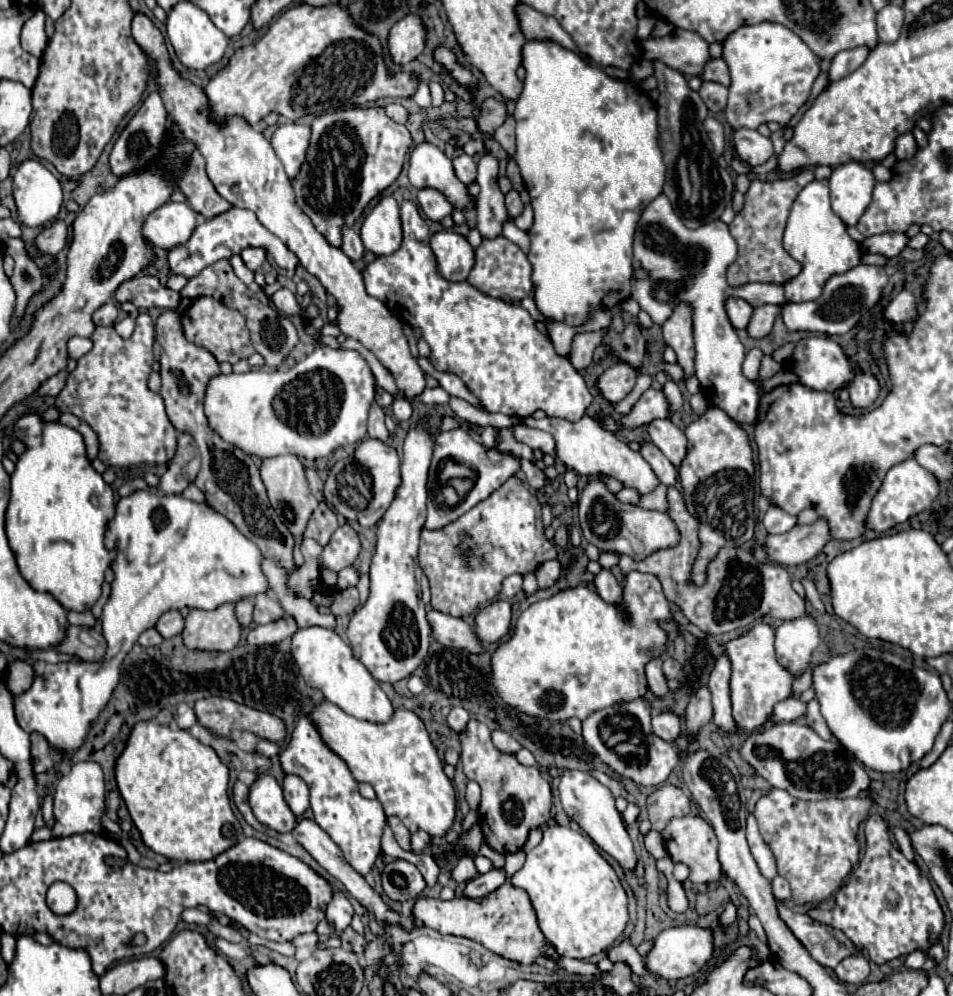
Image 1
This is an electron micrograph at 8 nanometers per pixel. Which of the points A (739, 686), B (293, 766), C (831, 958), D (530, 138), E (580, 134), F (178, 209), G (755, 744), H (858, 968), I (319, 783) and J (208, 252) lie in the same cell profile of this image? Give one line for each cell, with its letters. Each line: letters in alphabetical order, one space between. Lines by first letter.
A
B I
C
D E
F
G
H
J

